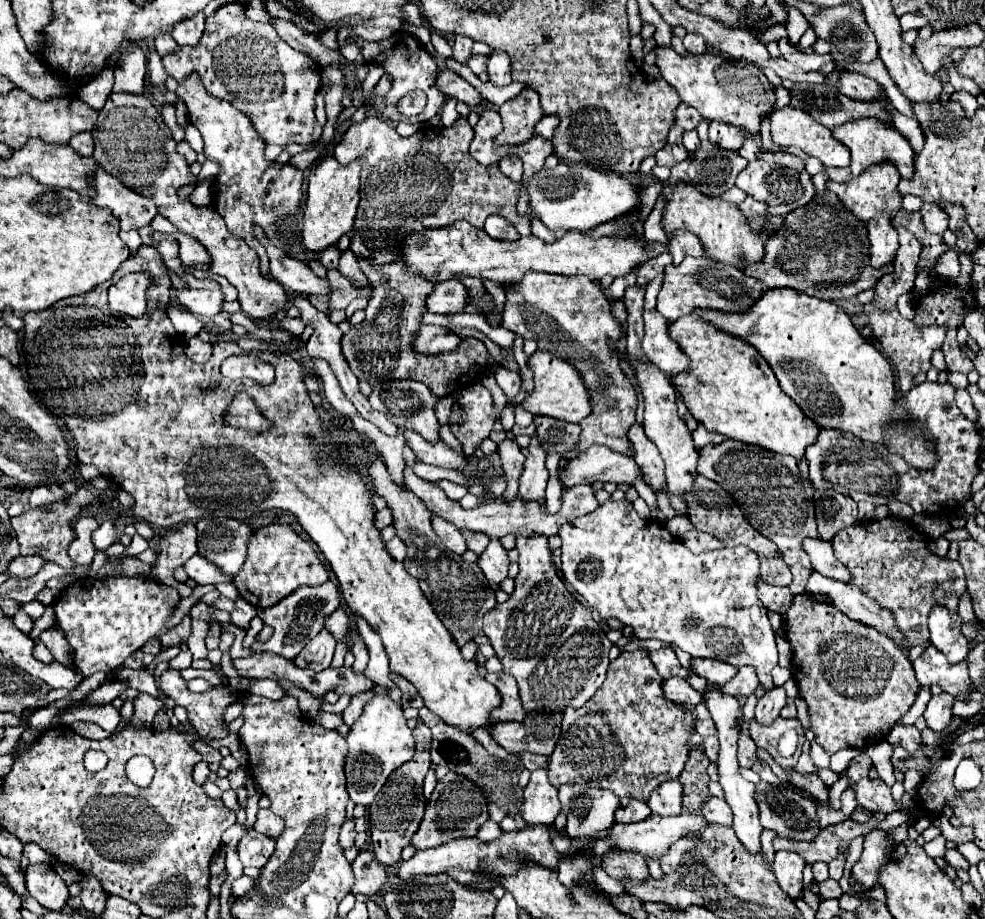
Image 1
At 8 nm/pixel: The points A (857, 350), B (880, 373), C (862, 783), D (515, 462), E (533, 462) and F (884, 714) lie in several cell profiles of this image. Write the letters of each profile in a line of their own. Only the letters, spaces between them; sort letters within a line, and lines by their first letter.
A B
C
D
E
F

